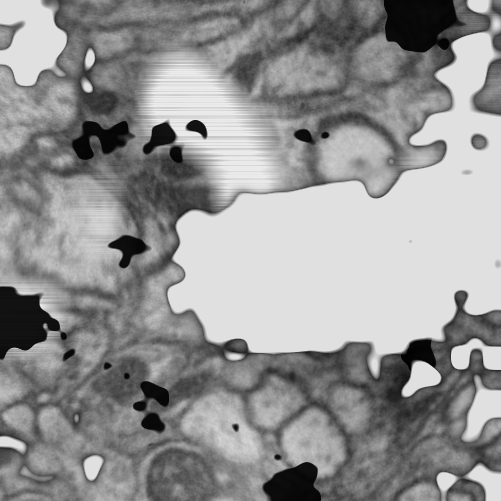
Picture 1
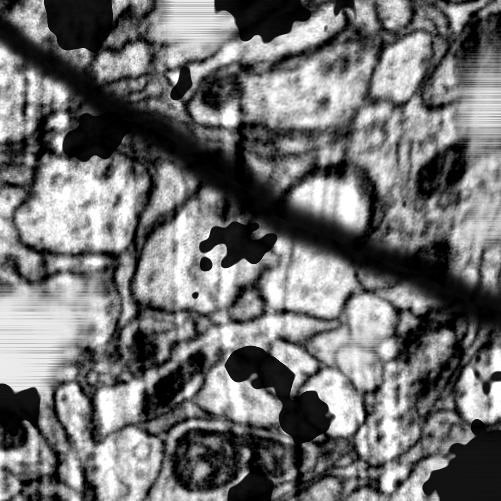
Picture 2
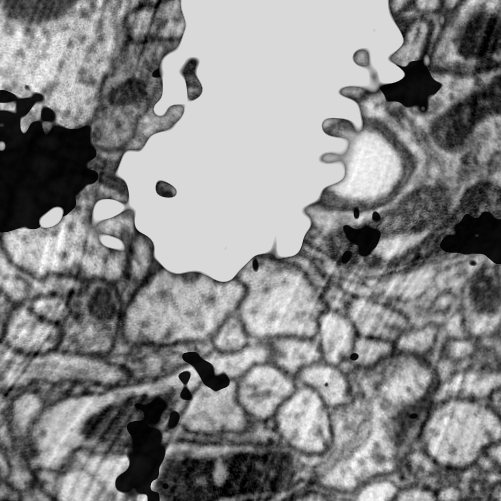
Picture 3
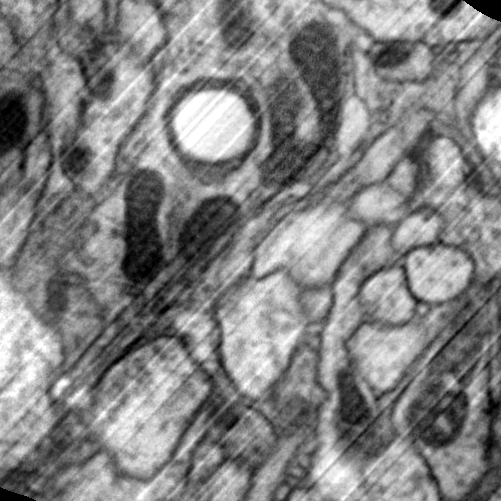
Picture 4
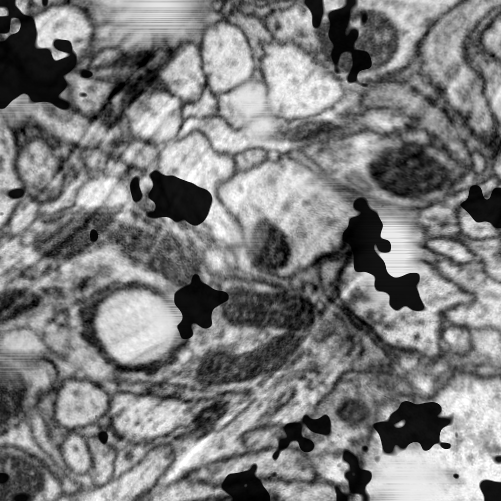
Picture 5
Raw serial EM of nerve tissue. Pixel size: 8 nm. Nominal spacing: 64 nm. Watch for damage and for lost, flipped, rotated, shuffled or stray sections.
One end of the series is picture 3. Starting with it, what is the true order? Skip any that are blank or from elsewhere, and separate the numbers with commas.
3, 4, 2, 1, 5

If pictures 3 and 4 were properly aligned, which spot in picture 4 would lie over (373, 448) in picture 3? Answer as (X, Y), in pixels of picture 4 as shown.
(486, 217)

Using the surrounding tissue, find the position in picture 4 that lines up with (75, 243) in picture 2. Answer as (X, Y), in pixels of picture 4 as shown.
(178, 426)

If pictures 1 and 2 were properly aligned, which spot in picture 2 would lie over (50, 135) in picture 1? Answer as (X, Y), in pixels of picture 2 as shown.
(64, 113)

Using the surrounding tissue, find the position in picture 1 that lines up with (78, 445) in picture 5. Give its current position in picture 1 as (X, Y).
(360, 22)

